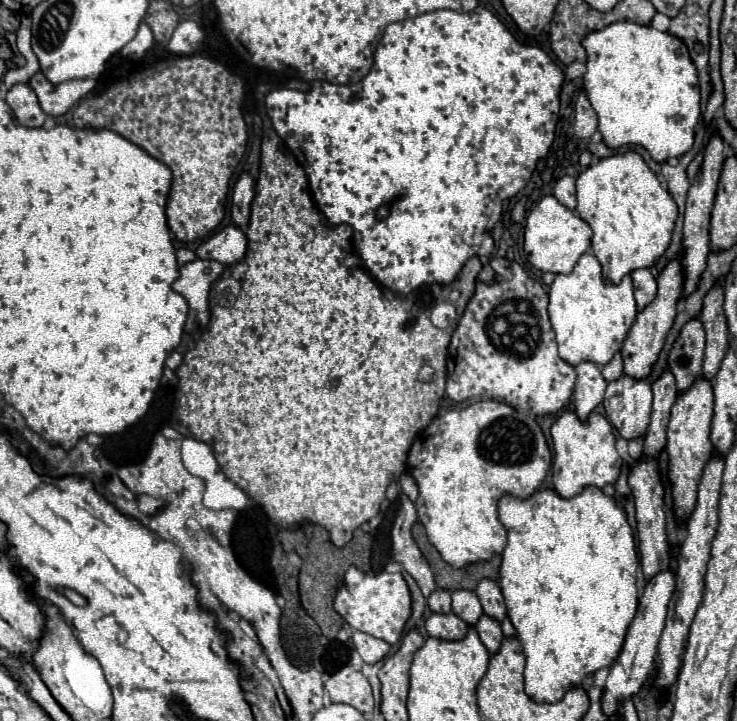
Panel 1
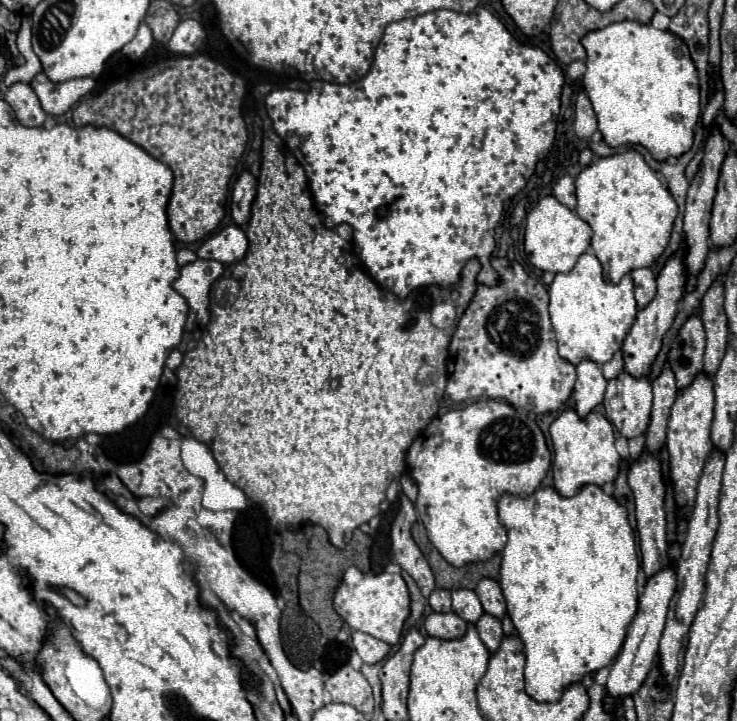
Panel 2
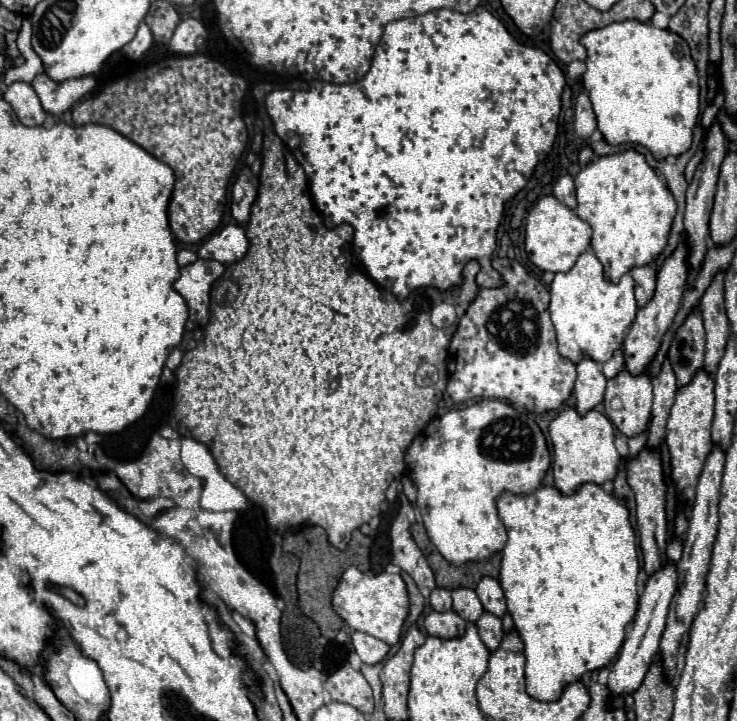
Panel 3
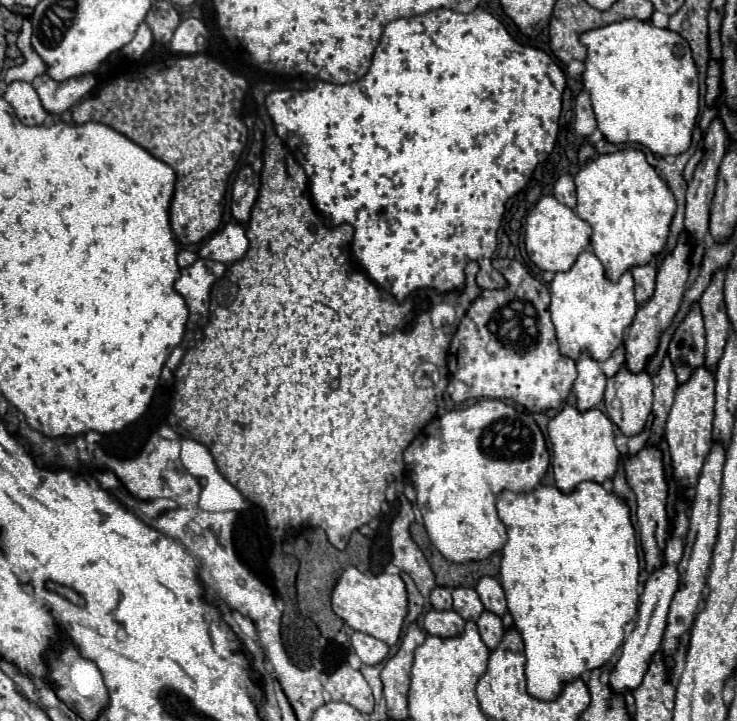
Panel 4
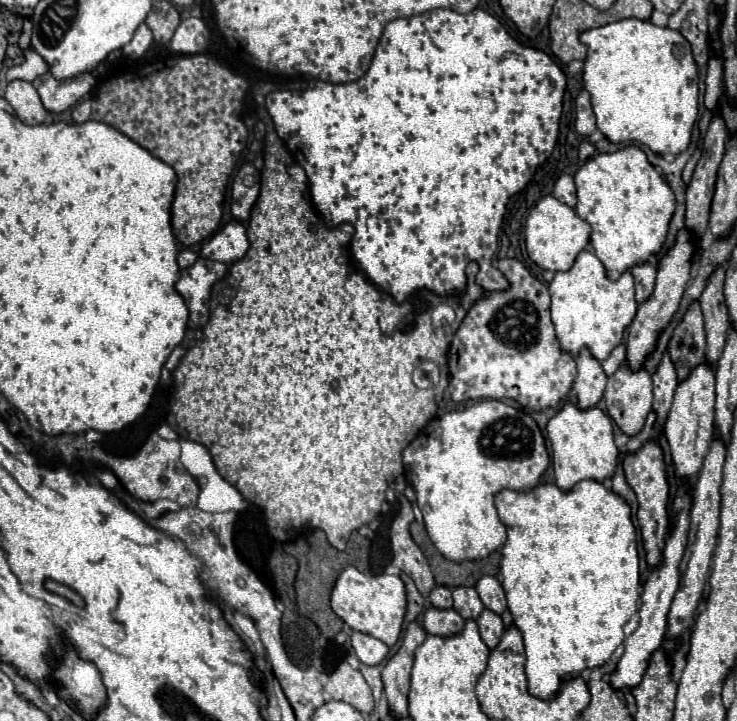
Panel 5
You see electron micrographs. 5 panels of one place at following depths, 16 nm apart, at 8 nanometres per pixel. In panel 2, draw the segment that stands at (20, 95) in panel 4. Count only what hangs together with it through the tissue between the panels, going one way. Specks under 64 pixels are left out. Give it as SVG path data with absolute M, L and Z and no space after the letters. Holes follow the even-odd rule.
M16 82L6 90L4 100L12 106L16 118L24 126L42 126L46 120L46 112L40 108L40 100L36 92L32 92L30 84Z

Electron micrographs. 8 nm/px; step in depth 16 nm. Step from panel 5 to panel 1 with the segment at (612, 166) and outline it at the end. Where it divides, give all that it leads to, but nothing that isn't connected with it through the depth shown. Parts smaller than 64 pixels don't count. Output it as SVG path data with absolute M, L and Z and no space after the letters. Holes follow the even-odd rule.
M626 152L626 154L614 154L608 158L600 158L594 164L590 164L586 170L580 172L576 178L576 198L578 206L576 212L582 220L586 220L594 232L592 236L592 252L602 264L602 276L604 280L618 284L622 276L630 274L636 268L650 268L668 248L674 220L678 216L676 202L672 200L670 192L662 186L658 176L648 168L644 158L638 152Z

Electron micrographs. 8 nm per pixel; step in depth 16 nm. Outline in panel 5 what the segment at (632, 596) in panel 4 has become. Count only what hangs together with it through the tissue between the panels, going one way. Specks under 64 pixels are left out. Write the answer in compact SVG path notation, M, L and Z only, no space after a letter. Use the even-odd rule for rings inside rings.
M582 480L574 484L570 490L560 490L556 484L538 484L532 490L502 490L496 496L496 510L500 520L504 522L508 530L508 540L501 549L500 574L502 574L502 586L508 598L508 608L512 612L514 624L520 628L524 646L526 646L526 678L528 678L528 690L530 694L538 698L552 698L558 692L558 686L562 680L578 676L584 668L594 668L610 660L614 650L624 640L624 624L630 620L630 616L636 612L636 602L640 598L640 568L639 553L636 546L636 528L632 524L632 510L628 502L618 496L614 490L606 490L602 482L596 480Z

